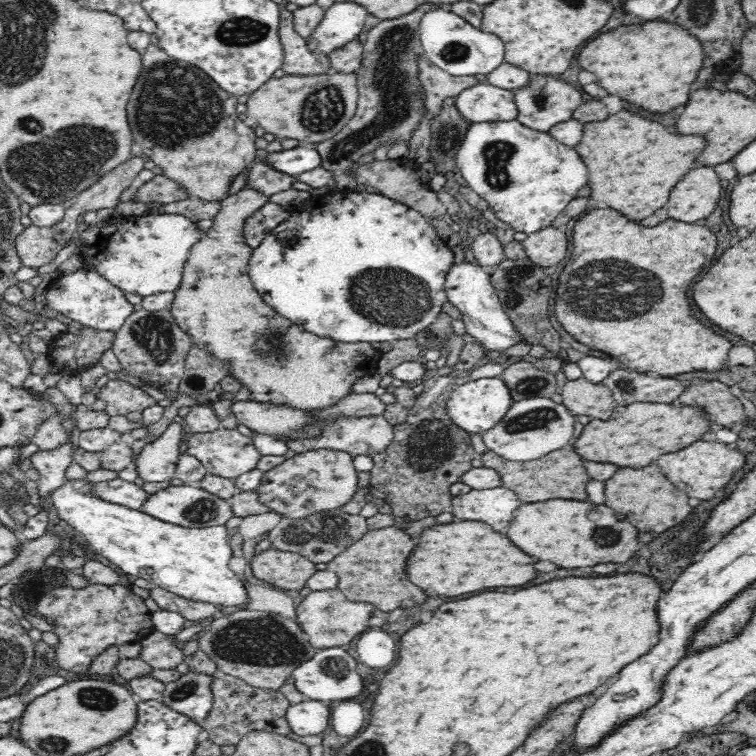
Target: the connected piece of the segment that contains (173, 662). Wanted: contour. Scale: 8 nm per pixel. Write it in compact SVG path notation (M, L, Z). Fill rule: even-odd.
M154 631L141 640L142 649L140 657L152 668L162 670L176 669L184 663L181 647L177 647L166 634Z

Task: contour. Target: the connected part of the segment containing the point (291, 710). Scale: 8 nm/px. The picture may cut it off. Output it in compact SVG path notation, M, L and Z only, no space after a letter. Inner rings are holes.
M305 700L288 706L286 721L294 734L310 736L323 733L330 722L328 704L319 700Z

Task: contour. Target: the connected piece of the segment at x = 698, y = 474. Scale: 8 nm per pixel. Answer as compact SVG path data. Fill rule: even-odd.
M699 439L680 452L672 452L668 456L658 458L658 466L664 470L670 482L676 484L680 490L684 490L688 496L700 498L700 500L710 500L718 490L726 488L732 476L744 468L744 462L746 458L739 449L729 448L728 445L715 439L708 441Z

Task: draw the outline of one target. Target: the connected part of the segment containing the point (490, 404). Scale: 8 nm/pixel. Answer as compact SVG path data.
M500 377L482 378L456 386L449 396L446 410L449 418L457 427L464 429L468 434L480 435L494 428L495 424L502 420L502 416L508 412L513 401L510 389Z

